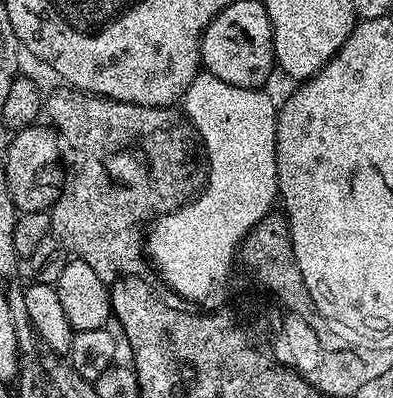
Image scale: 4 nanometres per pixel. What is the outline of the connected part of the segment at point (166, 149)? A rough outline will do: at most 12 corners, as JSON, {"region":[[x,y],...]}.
{"region":[[58,85],[50,229],[108,285],[200,187],[181,110]]}

